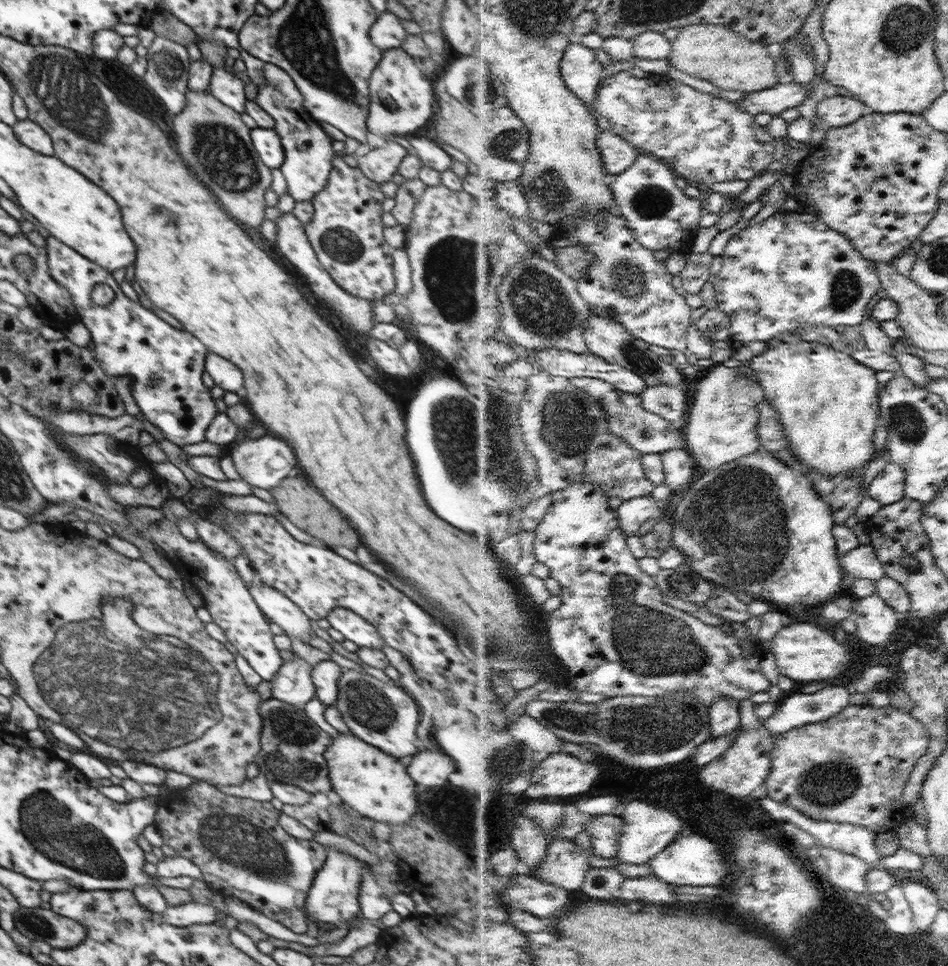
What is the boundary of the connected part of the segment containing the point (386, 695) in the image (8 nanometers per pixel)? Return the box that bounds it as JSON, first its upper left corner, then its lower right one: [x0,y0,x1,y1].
[334,669,420,758]

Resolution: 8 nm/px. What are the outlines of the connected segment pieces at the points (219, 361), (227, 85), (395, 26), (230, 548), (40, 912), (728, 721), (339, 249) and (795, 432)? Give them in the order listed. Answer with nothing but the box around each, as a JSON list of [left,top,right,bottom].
[[205,352,244,393],[208,68,247,112],[370,12,407,52],[190,512,242,562],[15,907,87,948],[711,696,742,738],[303,155,395,302],[752,335,882,476]]

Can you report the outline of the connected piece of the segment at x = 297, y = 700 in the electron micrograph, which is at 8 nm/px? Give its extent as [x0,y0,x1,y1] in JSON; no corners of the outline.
[270,657,315,706]

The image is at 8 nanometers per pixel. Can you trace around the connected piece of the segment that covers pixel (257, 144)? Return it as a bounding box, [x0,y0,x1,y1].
[251,129,284,169]

